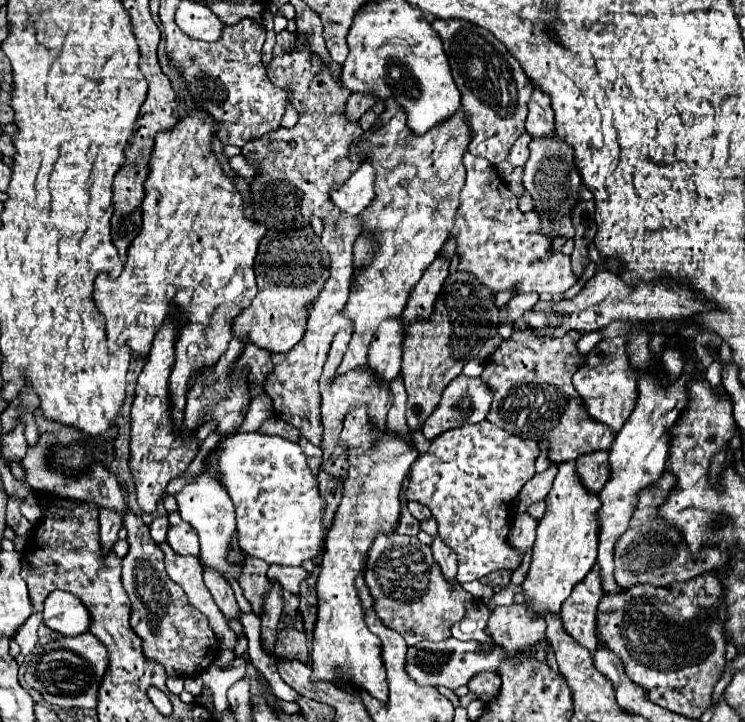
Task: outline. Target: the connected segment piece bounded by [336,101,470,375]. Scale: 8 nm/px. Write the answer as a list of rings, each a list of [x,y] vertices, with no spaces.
[[[386,101],[386,111],[380,115],[380,123],[374,127],[374,131],[366,133],[366,143],[368,143],[366,149],[370,149],[368,161],[372,163],[376,173],[376,181],[374,181],[376,197],[372,199],[372,205],[368,205],[368,209],[364,209],[364,213],[360,213],[356,219],[360,221],[360,227],[362,227],[360,235],[368,237],[372,245],[376,247],[376,251],[370,265],[362,265],[354,269],[354,275],[350,279],[350,295],[344,305],[344,317],[352,321],[354,333],[352,333],[348,351],[336,371],[340,375],[356,367],[366,367],[368,349],[378,325],[386,319],[398,319],[402,315],[412,287],[416,285],[416,281],[420,281],[420,277],[424,275],[424,269],[438,257],[438,251],[450,237],[450,231],[454,227],[454,215],[460,205],[458,195],[464,187],[462,155],[470,143],[470,129],[464,121],[464,113],[458,111],[454,117],[432,127],[422,137],[414,137],[406,127],[404,109],[388,107],[388,101]]]

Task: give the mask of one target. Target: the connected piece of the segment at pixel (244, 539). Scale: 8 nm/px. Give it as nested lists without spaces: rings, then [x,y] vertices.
[[[236,433],[232,435],[230,439],[226,439],[222,443],[222,451],[220,451],[220,457],[218,457],[218,471],[222,473],[222,483],[230,495],[230,499],[234,501],[234,507],[236,507],[236,523],[238,523],[238,545],[240,549],[244,549],[248,555],[252,557],[258,557],[258,559],[264,559],[266,563],[276,563],[276,565],[300,565],[304,559],[314,559],[320,549],[322,549],[322,539],[326,535],[326,529],[322,527],[320,519],[322,519],[322,511],[326,507],[326,503],[320,499],[318,495],[318,479],[312,475],[312,471],[308,469],[306,465],[306,455],[302,453],[300,445],[298,443],[292,443],[284,437],[278,437],[278,435],[264,435],[264,433]]]

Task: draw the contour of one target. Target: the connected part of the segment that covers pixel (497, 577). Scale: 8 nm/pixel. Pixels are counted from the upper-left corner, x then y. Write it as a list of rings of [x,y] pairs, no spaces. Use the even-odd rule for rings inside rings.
[[[502,569],[502,571],[496,571],[496,573],[490,573],[488,577],[482,579],[482,583],[486,585],[508,585],[510,583],[510,571],[508,569]]]

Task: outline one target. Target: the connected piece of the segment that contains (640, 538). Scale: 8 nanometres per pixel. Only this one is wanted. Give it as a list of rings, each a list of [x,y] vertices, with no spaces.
[[[666,471],[660,481],[656,481],[654,485],[650,485],[648,489],[640,491],[640,503],[632,515],[630,527],[628,531],[618,539],[616,543],[616,551],[614,551],[614,577],[618,581],[618,585],[622,589],[630,589],[638,583],[650,583],[650,585],[662,585],[668,587],[674,581],[688,581],[692,577],[710,573],[716,567],[722,567],[728,559],[726,553],[722,553],[720,549],[708,549],[702,551],[698,557],[692,555],[686,547],[686,543],[682,541],[680,533],[674,527],[668,527],[658,515],[656,509],[658,505],[662,505],[670,493],[670,489],[676,485],[676,477]]]

